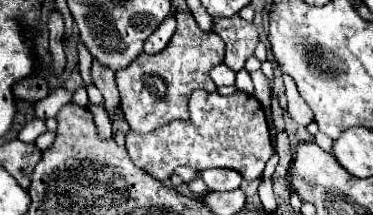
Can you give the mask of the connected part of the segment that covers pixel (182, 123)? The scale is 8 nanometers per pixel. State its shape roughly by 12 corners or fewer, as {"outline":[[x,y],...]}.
{"outline":[[191,94],[191,120],[125,134],[167,182],[189,166],[257,180],[273,153],[255,96]]}

